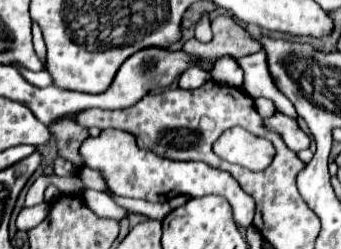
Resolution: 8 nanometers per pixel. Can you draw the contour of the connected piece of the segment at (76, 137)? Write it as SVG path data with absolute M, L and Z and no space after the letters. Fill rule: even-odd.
M63 118L63 120L55 122L55 124L51 124L49 130L51 130L51 132L57 136L57 140L59 140L59 154L61 154L63 158L73 160L77 166L83 166L83 160L81 160L77 148L79 148L79 142L81 142L83 138L87 138L87 130L81 128L79 124L75 124L75 122L71 122L69 118Z

